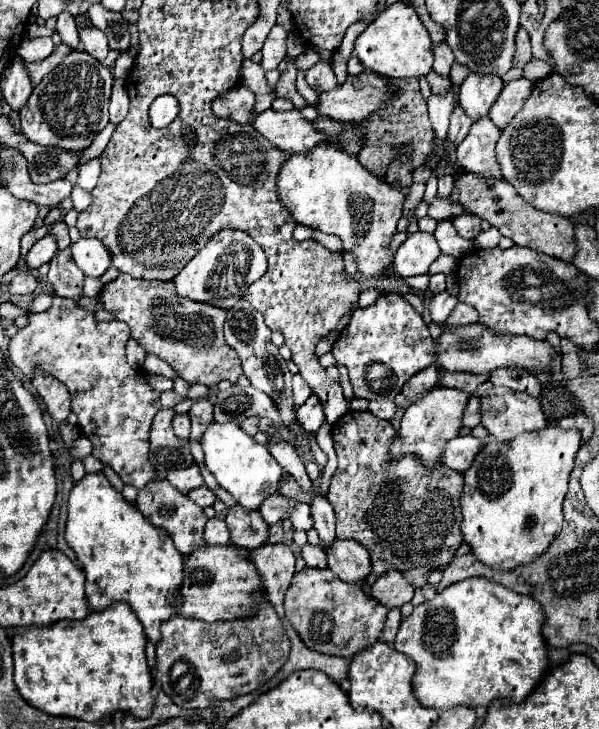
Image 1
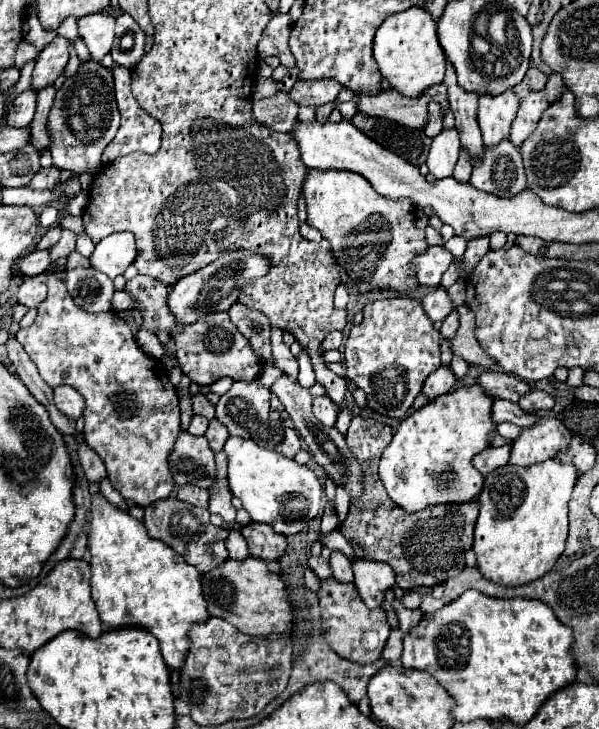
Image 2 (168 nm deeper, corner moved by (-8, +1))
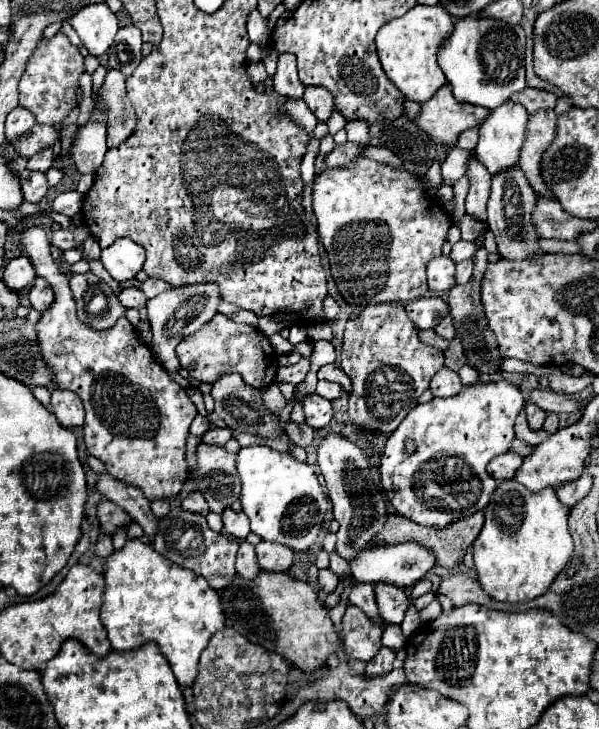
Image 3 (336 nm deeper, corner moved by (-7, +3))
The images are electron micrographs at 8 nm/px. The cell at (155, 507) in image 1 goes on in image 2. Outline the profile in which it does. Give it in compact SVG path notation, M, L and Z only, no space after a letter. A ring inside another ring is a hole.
M165 498L159 502L153 502L145 508L143 524L147 526L147 532L151 538L157 538L161 542L167 542L173 550L177 550L187 564L195 566L199 572L209 572L211 568L219 566L227 560L227 548L225 538L227 530L217 528L209 522L209 510L203 510L199 506L191 506L187 502L181 502L179 498Z

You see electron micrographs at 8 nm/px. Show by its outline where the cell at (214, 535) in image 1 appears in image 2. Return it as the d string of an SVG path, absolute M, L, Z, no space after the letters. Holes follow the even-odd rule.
M229 530L229 536L227 536L227 550L229 550L229 556L231 556L231 558L245 558L245 556L249 556L245 538L241 536L239 530Z

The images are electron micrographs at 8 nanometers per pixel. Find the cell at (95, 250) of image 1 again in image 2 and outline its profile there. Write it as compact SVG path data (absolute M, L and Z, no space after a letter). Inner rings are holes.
M119 232L103 238L89 258L91 266L107 274L111 280L123 274L133 260L135 260L135 238L129 232Z

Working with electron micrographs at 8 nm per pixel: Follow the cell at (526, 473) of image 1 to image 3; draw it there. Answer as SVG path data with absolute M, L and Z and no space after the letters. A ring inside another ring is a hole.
M504 480L484 514L484 528L474 542L474 566L482 590L490 598L510 604L542 596L564 570L574 548L568 532L568 510L562 508L556 490L544 488L538 494L530 494L516 480Z

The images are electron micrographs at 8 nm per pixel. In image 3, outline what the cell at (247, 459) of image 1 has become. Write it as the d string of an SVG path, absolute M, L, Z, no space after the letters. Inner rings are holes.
M248 446L238 452L238 476L242 480L242 512L250 518L250 528L266 542L284 544L294 552L310 550L328 512L328 496L310 464L294 460L290 454L274 452L266 446Z

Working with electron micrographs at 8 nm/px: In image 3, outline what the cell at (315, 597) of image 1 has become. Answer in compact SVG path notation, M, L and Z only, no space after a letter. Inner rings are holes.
M348 606L342 620L344 652L350 658L370 662L382 648L382 628L374 624L358 606Z

